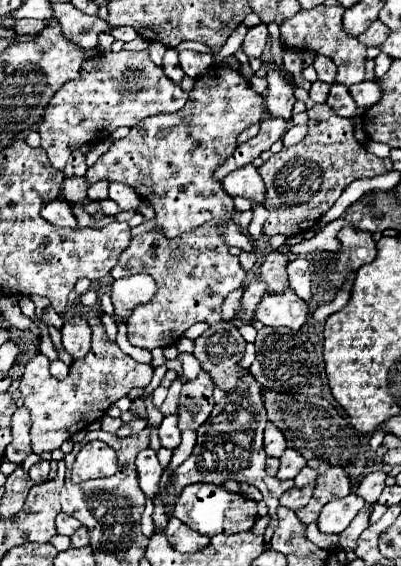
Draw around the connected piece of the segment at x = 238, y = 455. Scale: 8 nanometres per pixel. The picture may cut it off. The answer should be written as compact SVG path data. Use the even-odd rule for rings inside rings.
M247 375L247 379L243 379L243 383L239 383L239 387L235 387L235 391L229 391L227 397L215 405L209 419L197 429L195 449L175 469L175 479L167 487L169 495L163 497L163 503L169 505L169 507L165 507L167 515L173 513L175 497L185 485L191 485L191 483L223 485L227 479L233 479L233 481L239 481L239 483L245 481L245 483L257 487L263 493L263 500L271 517L263 537L265 537L265 541L271 539L271 535L275 533L278 525L277 507L279 507L279 497L287 489L293 487L293 481L279 481L277 477L269 477L263 471L265 451L263 451L261 439L263 439L263 429L267 425L267 415L265 415L265 407L263 407L263 399L261 399L259 391L261 391L261 385L257 381L249 381L249 375ZM255 433L257 433L257 439L253 439Z

